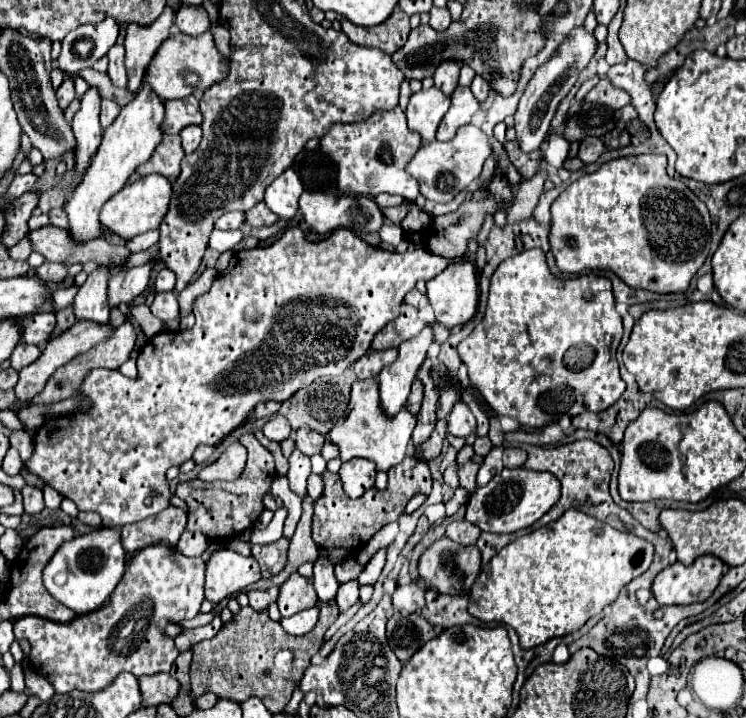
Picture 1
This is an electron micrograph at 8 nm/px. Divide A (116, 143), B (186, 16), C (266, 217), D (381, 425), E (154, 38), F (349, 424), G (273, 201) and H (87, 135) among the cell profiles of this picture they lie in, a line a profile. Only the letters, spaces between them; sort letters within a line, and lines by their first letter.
A
B
C
D F
E
G
H

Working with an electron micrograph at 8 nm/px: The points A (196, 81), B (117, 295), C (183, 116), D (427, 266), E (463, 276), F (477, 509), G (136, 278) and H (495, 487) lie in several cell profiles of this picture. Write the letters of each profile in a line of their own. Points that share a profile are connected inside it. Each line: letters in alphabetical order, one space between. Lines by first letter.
A
B G
C
D
E
F H

